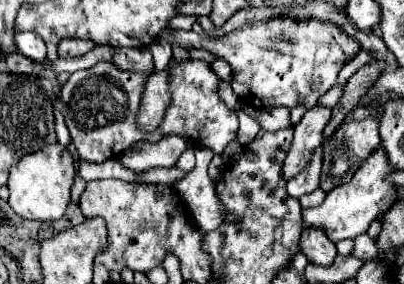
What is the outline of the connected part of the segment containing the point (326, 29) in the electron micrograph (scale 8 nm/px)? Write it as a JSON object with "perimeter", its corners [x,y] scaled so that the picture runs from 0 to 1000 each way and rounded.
{"perimeter":[[[673,67],[663,81],[609,88],[604,102],[530,137],[480,109],[426,109],[426,123],[426,158],[455,173],[475,173],[475,158],[485,158],[564,215],[579,264],[579,327],[609,356],[609,370],[629,377],[698,370],[723,384],[743,363],[752,384],[772,384],[787,342],[832,292],[842,243],[891,180],[886,144],[861,130],[837,88],[782,67]]]}

